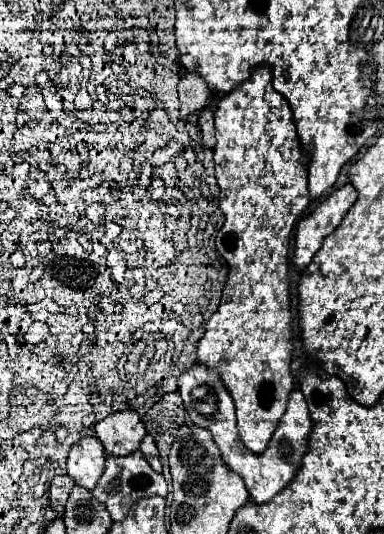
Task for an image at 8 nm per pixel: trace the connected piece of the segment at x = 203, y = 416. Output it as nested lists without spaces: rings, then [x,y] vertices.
[[[193,364],[177,378],[177,384],[179,384],[179,394],[183,398],[183,404],[185,404],[185,410],[191,418],[191,422],[195,426],[207,428],[211,432],[217,448],[221,450],[223,462],[229,466],[229,470],[233,470],[235,474],[239,474],[243,478],[253,502],[265,504],[275,494],[279,494],[283,488],[287,488],[287,484],[291,484],[291,480],[299,472],[299,466],[303,464],[303,456],[307,454],[309,434],[313,430],[313,420],[309,416],[305,396],[301,390],[291,392],[287,410],[285,410],[283,418],[279,420],[279,426],[273,432],[273,436],[267,444],[267,450],[263,454],[253,454],[239,440],[233,400],[231,400],[227,388],[223,386],[221,378],[215,372],[207,370],[205,366]]]

